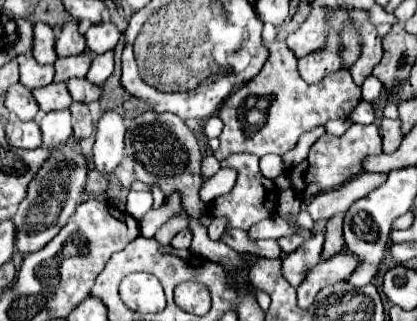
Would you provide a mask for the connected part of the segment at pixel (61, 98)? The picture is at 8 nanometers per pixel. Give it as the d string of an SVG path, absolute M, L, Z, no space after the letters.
M50 83L46 87L34 89L32 95L36 97L36 101L44 113L56 111L56 109L68 109L72 103L72 97L64 83Z

